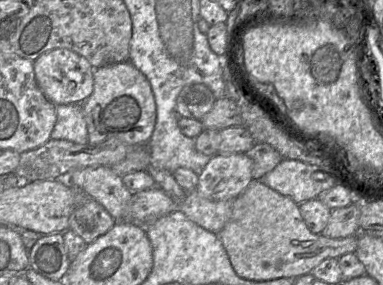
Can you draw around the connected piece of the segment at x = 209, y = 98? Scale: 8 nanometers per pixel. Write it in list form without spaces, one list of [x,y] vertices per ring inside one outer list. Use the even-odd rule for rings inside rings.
[[[204,84],[185,86],[176,100],[179,117],[201,120],[213,107],[216,98]]]

